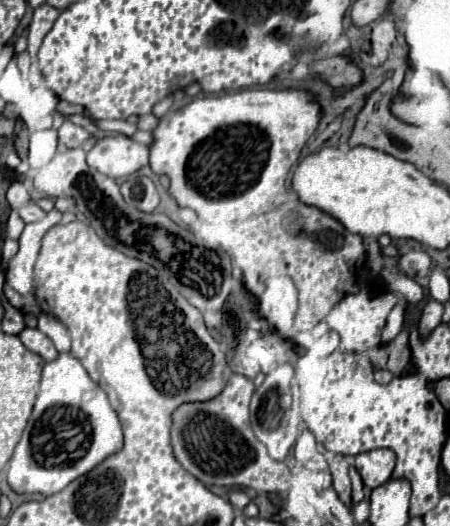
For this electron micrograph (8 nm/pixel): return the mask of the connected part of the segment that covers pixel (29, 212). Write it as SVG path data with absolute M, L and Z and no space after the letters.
M29 203L29 205L25 205L25 207L19 209L19 217L21 217L25 223L39 221L43 215L45 215L45 211L41 211L35 203Z

